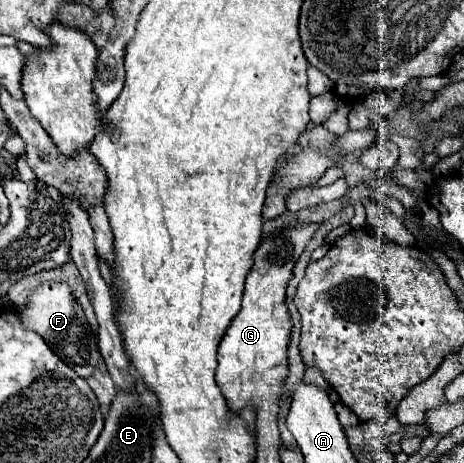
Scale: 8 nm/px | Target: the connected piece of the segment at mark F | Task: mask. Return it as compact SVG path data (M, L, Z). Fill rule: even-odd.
M46 282L38 286L30 296L30 302L26 304L26 310L22 314L22 326L26 330L38 332L46 340L46 344L84 380L90 378L94 368L102 362L102 356L98 354L96 336L66 284Z

